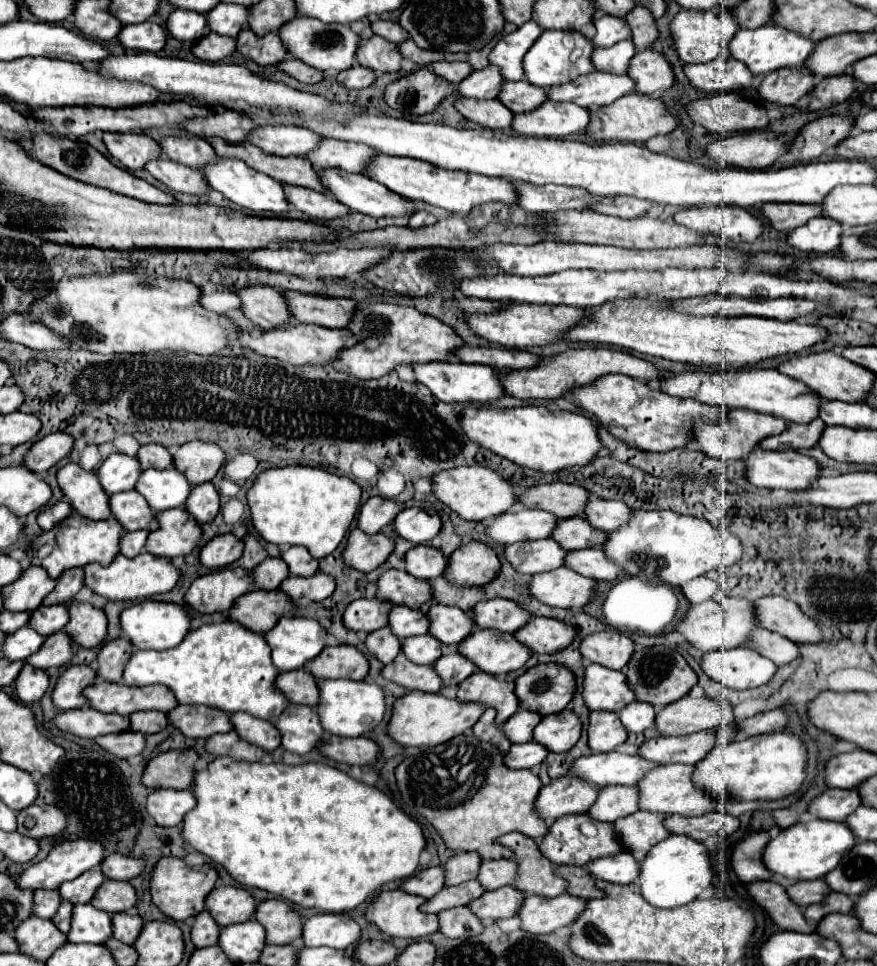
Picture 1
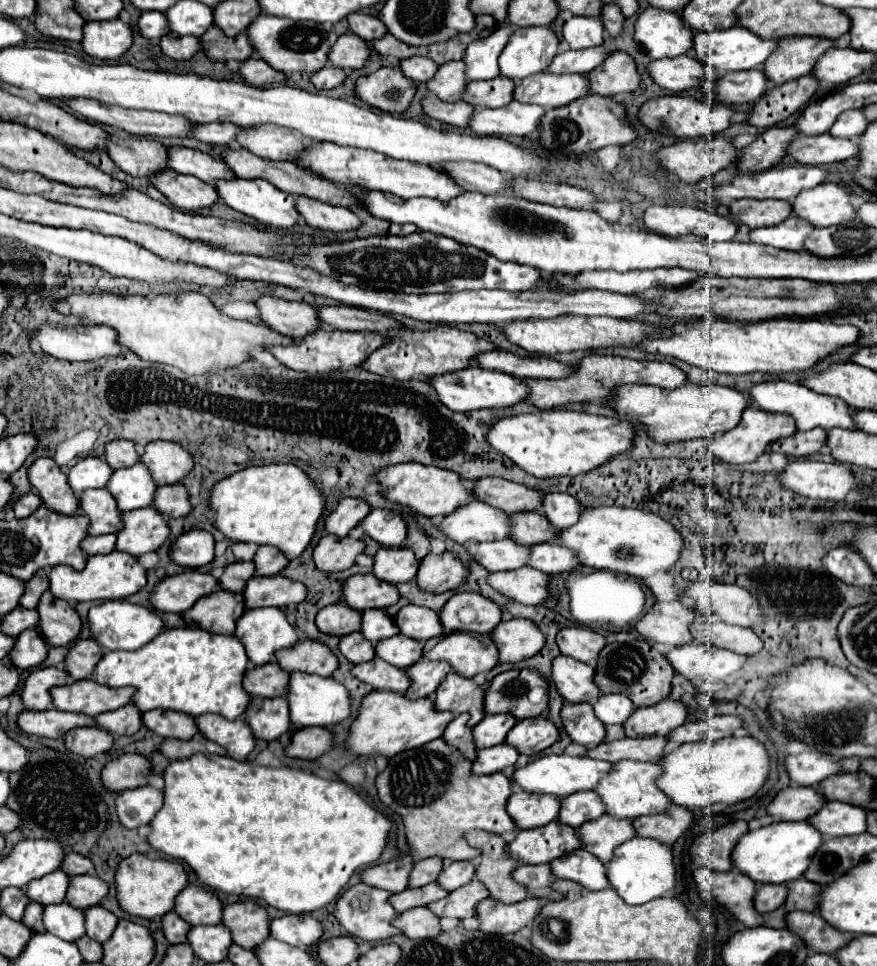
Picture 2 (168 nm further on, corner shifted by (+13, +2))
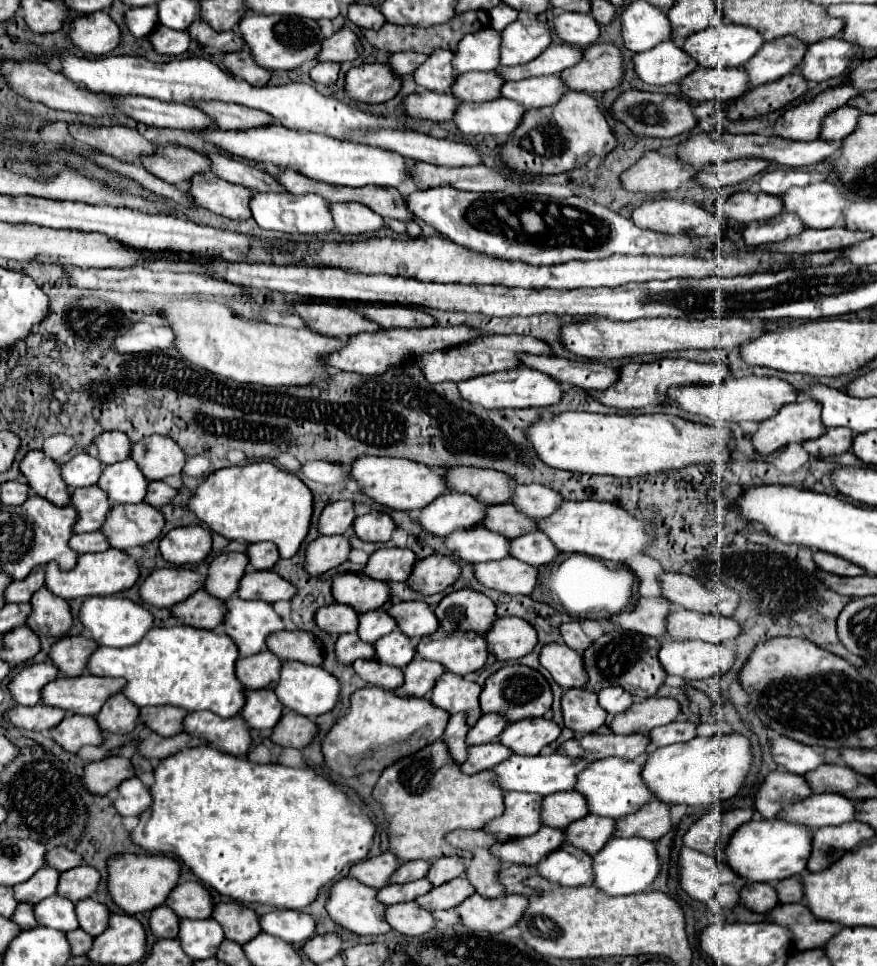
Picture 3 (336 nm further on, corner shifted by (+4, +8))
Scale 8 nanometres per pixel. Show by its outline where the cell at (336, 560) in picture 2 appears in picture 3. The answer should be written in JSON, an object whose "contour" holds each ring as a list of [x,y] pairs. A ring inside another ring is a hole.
{"contour":[[[319,535],[305,549],[305,571],[315,577],[329,569],[335,569],[347,561],[349,551],[351,551],[349,541],[343,535],[333,537]]]}

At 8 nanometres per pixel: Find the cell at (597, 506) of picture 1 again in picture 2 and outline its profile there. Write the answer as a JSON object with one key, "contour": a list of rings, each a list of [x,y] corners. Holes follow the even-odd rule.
{"contour":[[[566,493],[544,495],[544,503],[540,507],[540,513],[544,513],[560,531],[574,525],[584,511],[586,507],[576,497],[570,497]]]}

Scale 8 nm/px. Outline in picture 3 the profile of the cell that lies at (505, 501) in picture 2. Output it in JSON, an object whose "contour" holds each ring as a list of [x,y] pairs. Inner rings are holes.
{"contour":[[[449,467],[445,471],[445,483],[451,491],[467,493],[483,505],[509,503],[513,481],[493,469],[477,467]]]}

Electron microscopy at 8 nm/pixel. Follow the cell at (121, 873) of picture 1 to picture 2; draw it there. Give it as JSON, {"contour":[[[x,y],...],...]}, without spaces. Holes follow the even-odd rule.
{"contour":[[[68,853],[62,869],[68,871],[68,875],[92,875],[94,873],[94,863],[86,855]]]}

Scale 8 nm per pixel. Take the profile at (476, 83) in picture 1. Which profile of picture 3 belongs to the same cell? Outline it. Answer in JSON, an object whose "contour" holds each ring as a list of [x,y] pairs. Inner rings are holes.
{"contour":[[[447,49],[433,51],[425,63],[421,63],[413,71],[413,79],[417,85],[421,85],[427,91],[435,93],[449,93],[449,87],[453,85],[453,67],[451,67],[453,53]]]}

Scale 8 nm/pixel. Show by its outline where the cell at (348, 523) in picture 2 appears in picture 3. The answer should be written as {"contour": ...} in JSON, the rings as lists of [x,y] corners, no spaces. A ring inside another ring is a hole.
{"contour":[[[335,501],[329,503],[317,523],[317,529],[321,535],[337,535],[345,533],[355,521],[355,511],[351,501]]]}

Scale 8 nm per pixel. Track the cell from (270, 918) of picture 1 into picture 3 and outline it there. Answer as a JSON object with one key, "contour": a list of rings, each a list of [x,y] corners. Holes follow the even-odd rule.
{"contour":[[[217,903],[211,917],[223,927],[225,939],[235,941],[239,945],[261,933],[257,913],[239,903]]]}

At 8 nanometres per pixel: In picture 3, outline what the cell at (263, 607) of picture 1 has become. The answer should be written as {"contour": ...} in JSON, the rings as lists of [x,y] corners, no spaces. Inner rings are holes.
{"contour":[[[201,589],[193,597],[171,607],[171,615],[195,629],[217,629],[225,615],[225,603]]]}

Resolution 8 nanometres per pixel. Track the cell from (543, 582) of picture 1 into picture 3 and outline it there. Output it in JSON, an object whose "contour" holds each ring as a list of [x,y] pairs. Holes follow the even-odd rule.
{"contour":[[[513,557],[473,563],[473,573],[481,585],[509,595],[529,595],[539,577],[535,567],[525,565]]]}

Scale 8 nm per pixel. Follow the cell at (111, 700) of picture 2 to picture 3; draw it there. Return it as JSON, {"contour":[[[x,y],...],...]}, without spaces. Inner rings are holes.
{"contour":[[[57,677],[41,689],[41,703],[59,707],[65,713],[97,715],[109,695],[119,693],[125,679],[115,677]]]}

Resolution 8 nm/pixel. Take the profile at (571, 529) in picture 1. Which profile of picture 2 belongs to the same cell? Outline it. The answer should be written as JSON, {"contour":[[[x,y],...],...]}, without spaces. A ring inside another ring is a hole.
{"contour":[[[530,511],[530,513],[518,513],[512,515],[516,521],[512,521],[512,539],[520,541],[522,545],[538,545],[538,543],[550,543],[556,541],[560,531],[548,521],[548,517]]]}

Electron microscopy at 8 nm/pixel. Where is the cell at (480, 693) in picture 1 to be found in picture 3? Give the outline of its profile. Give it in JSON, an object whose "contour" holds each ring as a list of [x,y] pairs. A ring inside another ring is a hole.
{"contour":[[[443,673],[437,679],[435,687],[431,689],[429,701],[451,715],[459,711],[467,713],[467,725],[473,727],[481,717],[479,693],[481,693],[481,687],[477,683],[465,681],[463,677],[453,673]]]}

